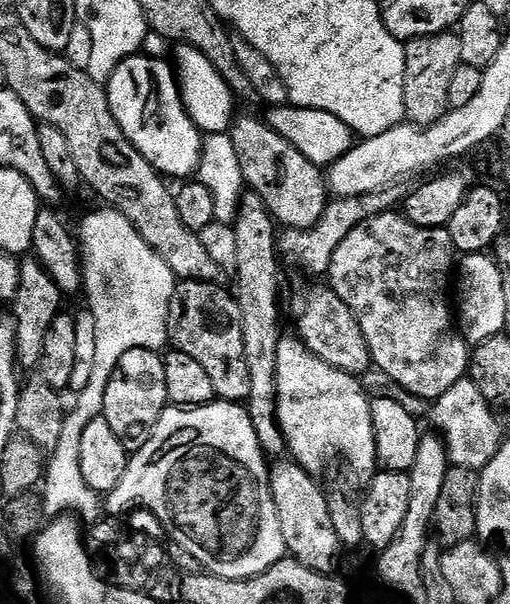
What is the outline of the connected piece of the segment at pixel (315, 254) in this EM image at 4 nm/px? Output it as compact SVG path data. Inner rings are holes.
M405 183L388 185L386 189L371 191L367 195L355 195L354 197L339 197L330 200L325 209L323 219L315 223L315 227L310 229L285 229L279 237L279 253L282 258L294 257L303 268L309 273L328 274L329 264L335 255L335 250L339 248L339 243L359 227L367 219L375 219L375 215L396 210L409 196L411 189Z

